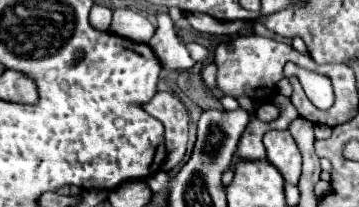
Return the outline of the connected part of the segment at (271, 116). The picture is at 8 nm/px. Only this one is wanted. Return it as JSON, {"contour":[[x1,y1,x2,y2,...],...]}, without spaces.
{"contour":[[274,103,260,105,260,107,256,109,256,117,258,117,258,119,262,119,264,123,268,123,268,121,274,121,274,119,278,117,278,107,276,107]]}

